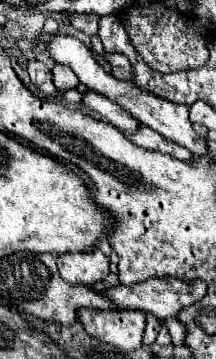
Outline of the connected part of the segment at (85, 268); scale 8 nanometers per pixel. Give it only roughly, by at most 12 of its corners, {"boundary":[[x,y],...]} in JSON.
{"boundary":[[58,255],[58,271],[70,285],[94,285],[110,273],[108,257]]}

